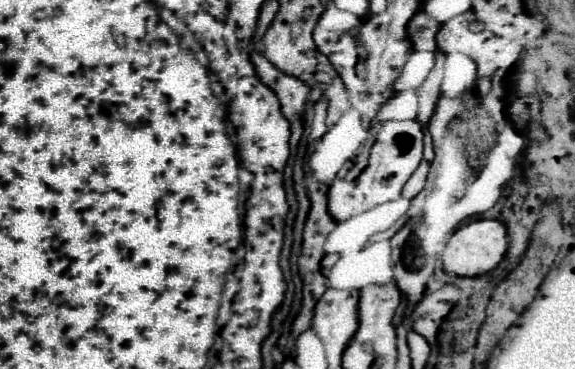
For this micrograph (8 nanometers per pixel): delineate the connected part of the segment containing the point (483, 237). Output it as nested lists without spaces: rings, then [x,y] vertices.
[[[473,220],[465,226],[461,226],[459,230],[455,230],[455,234],[449,238],[447,246],[445,246],[445,254],[443,254],[443,270],[455,276],[481,276],[491,272],[505,256],[509,248],[509,238],[507,238],[507,230],[501,222],[497,220]]]

